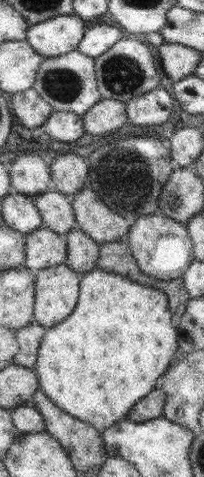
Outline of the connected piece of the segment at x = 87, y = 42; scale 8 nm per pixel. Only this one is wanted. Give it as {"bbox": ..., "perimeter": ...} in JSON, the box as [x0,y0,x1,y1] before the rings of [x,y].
{"bbox":[79,25,124,60],"perimeter":[[[96,25],[96,27],[87,27],[85,38],[82,39],[79,49],[84,55],[89,55],[95,60],[104,55],[124,39],[122,29],[112,27],[112,25]]]}

